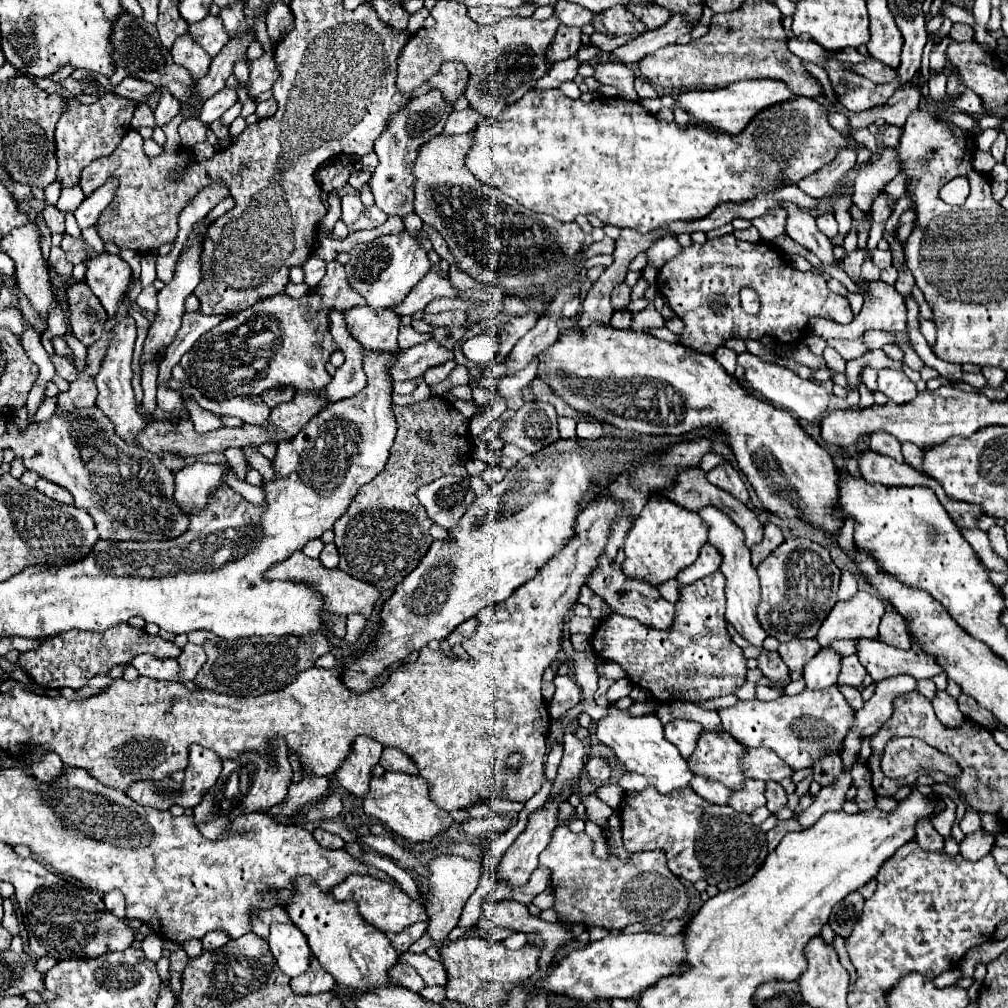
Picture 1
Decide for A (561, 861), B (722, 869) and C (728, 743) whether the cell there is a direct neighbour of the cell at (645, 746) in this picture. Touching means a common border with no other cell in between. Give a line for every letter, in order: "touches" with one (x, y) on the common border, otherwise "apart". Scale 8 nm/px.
A: apart
B: touches (667, 793)
C: touches (689, 767)

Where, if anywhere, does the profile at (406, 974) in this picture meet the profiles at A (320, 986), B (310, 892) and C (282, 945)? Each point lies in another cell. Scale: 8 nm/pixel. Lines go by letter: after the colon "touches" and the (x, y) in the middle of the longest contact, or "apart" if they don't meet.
A: apart
B: touches (391, 977)
C: apart

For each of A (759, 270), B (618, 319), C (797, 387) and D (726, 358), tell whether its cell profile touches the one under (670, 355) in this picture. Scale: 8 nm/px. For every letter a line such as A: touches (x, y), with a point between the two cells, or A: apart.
A: touches (695, 349)
B: touches (619, 327)
C: touches (771, 403)
D: touches (721, 365)

